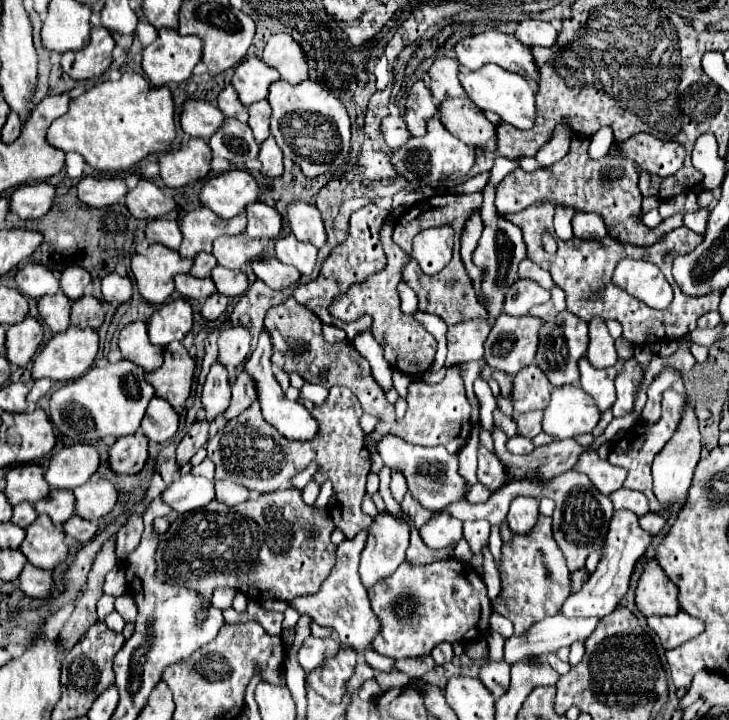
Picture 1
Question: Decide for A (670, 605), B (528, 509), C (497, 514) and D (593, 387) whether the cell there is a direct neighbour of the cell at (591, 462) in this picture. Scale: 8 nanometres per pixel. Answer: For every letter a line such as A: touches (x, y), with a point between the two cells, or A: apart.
A: apart
B: apart
C: touches (591, 482)
D: apart

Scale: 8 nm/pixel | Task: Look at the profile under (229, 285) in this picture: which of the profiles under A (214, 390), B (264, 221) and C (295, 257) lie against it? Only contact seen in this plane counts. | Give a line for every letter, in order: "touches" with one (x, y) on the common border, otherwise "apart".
A: apart
B: apart
C: apart

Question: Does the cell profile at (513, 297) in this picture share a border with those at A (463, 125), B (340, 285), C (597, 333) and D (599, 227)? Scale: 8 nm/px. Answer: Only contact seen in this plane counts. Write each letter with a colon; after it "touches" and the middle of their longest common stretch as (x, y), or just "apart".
A: apart
B: apart
C: apart
D: apart

